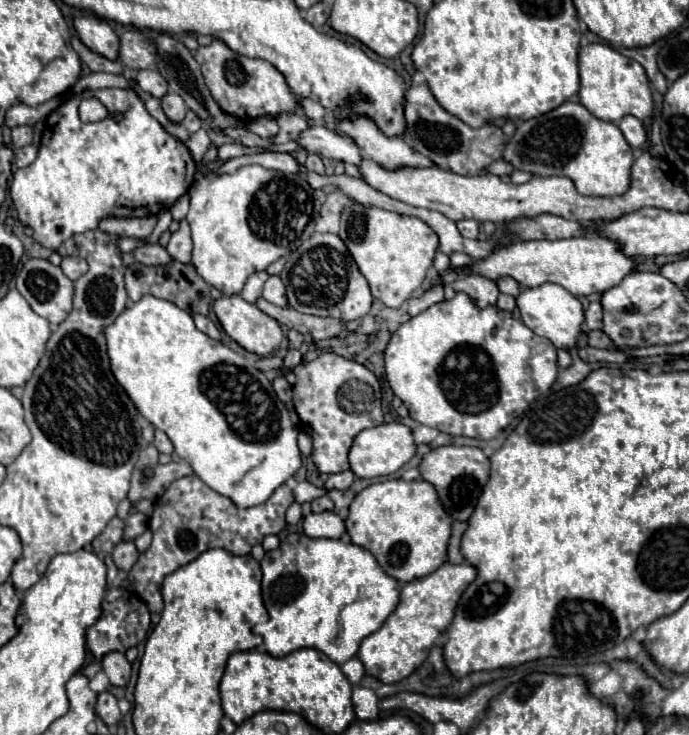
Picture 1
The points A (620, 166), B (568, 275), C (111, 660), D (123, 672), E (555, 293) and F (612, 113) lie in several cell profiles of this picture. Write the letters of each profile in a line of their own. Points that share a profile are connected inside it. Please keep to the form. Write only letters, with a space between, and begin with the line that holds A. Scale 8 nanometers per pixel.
A
B
C D
E
F

